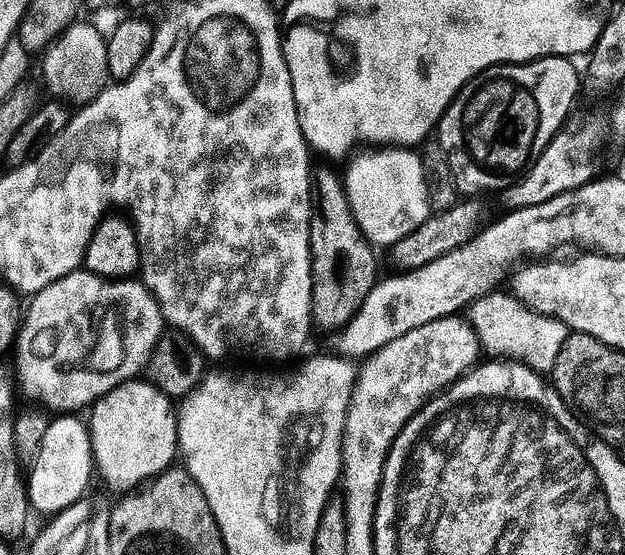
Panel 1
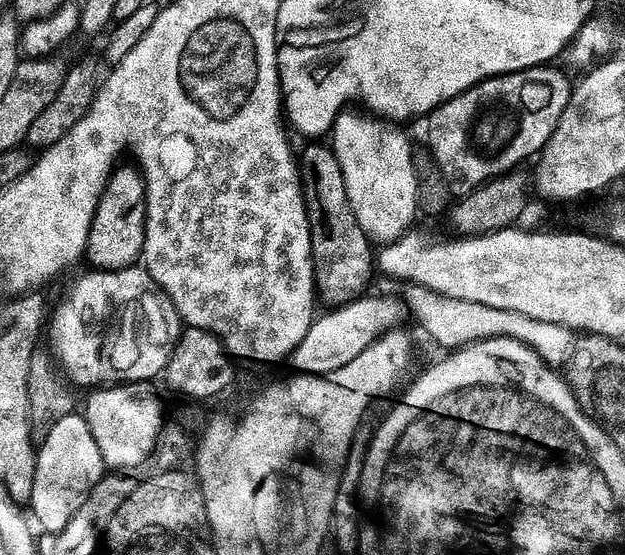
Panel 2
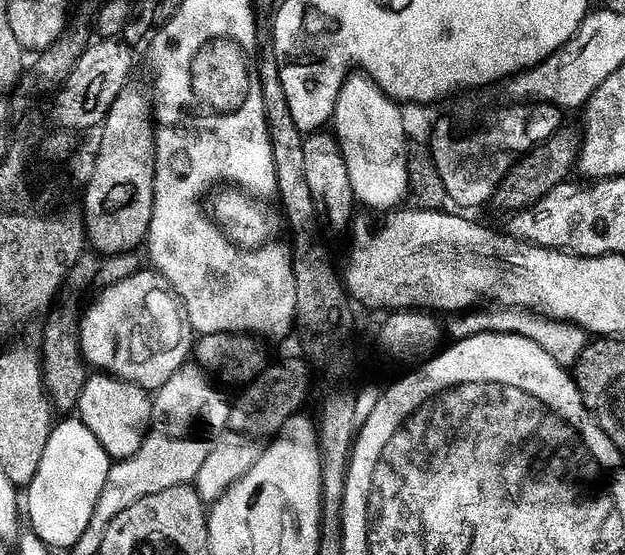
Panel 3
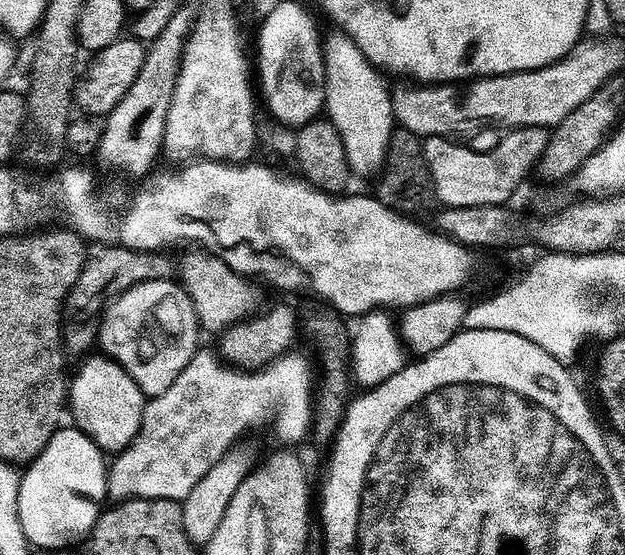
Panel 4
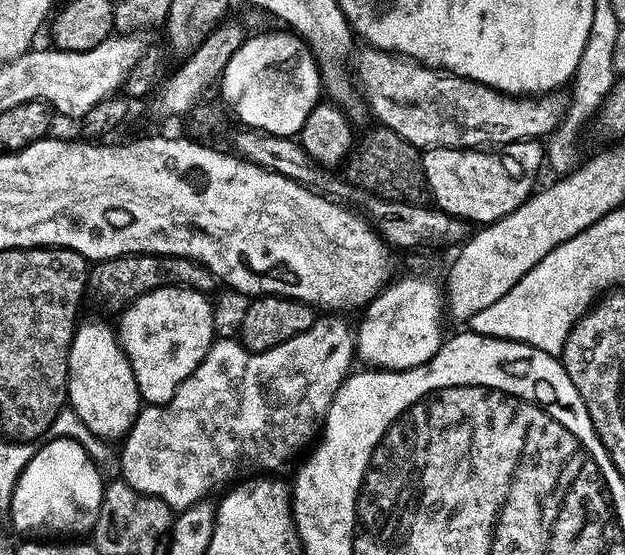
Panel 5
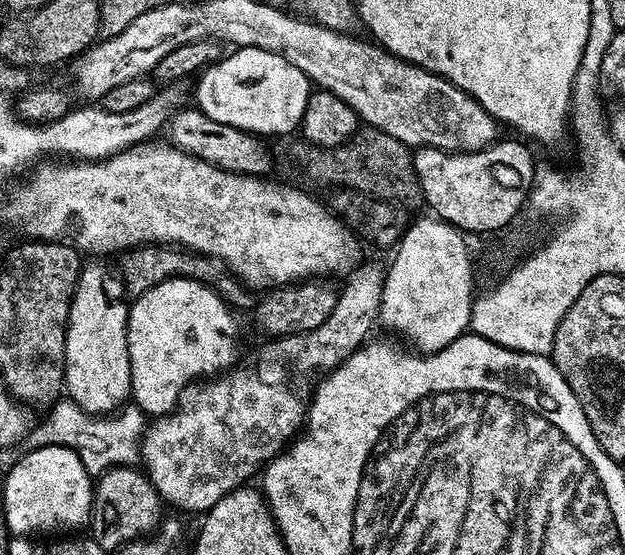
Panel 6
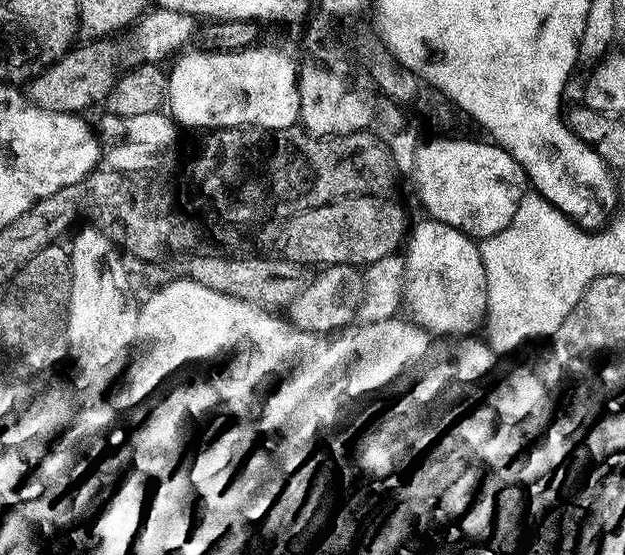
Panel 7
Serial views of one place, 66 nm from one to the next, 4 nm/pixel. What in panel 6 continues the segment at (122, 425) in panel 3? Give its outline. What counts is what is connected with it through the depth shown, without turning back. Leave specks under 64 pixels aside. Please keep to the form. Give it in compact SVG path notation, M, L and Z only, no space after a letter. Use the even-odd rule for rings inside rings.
M104 262L83 265L80 284L72 299L72 317L68 323L68 345L64 355L64 382L67 395L92 417L107 417L121 411L132 400L132 355L128 349L129 305L126 303L125 283Z

